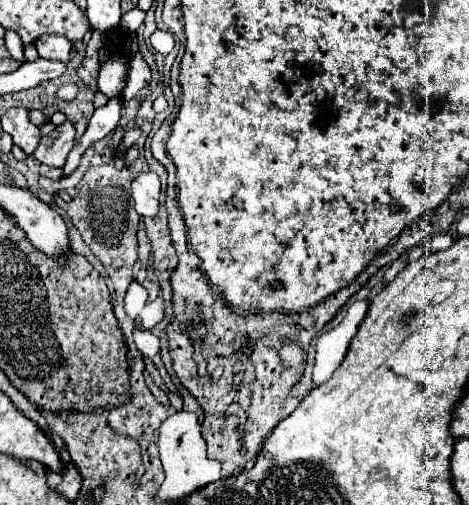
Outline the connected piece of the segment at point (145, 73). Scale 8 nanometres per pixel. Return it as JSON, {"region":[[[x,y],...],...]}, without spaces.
{"region":[[[136,53],[132,55],[130,63],[128,63],[128,79],[126,79],[126,87],[122,91],[122,99],[132,99],[140,89],[144,89],[150,81],[150,67],[144,63],[142,55]]]}

